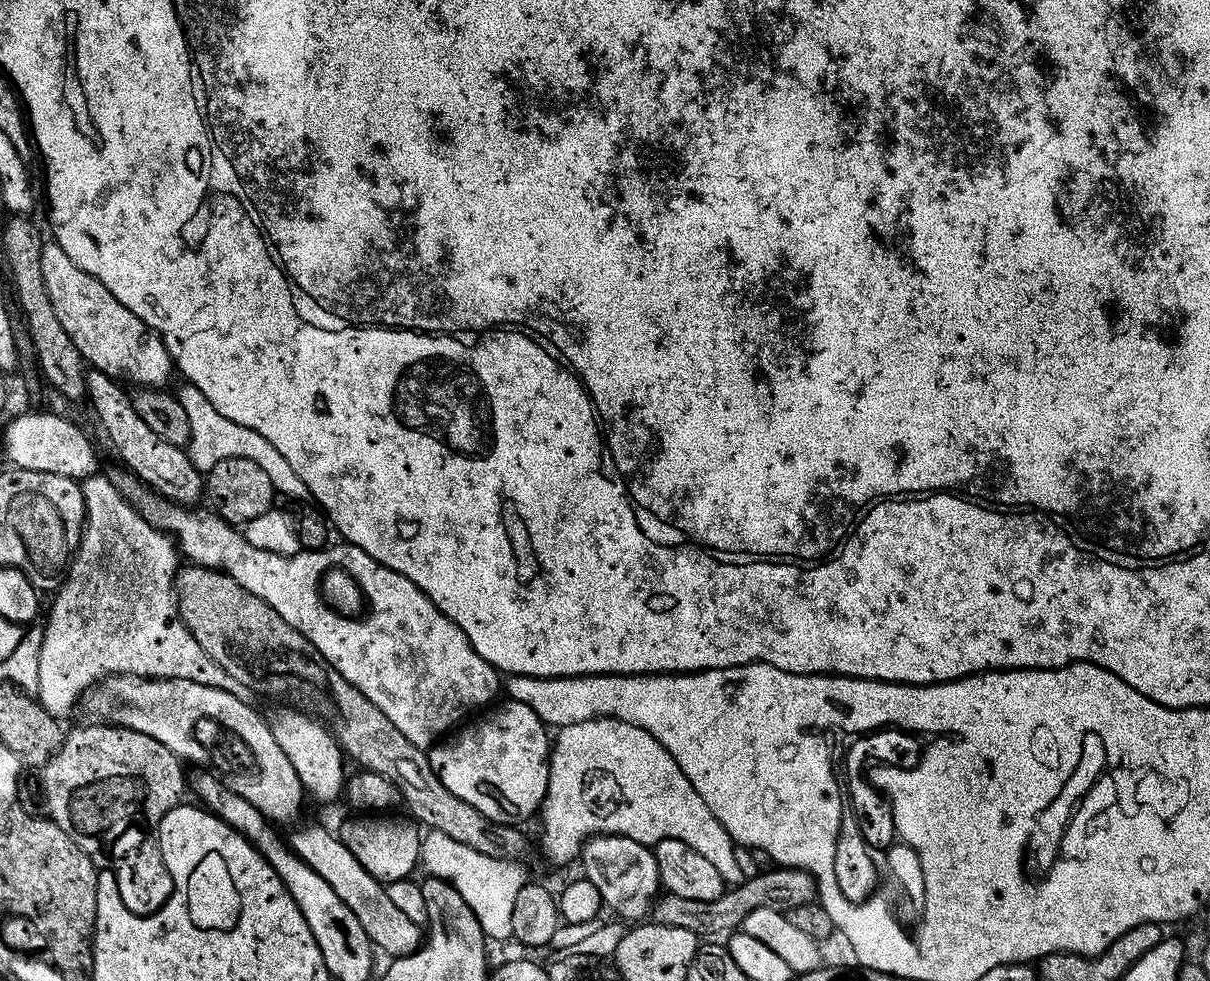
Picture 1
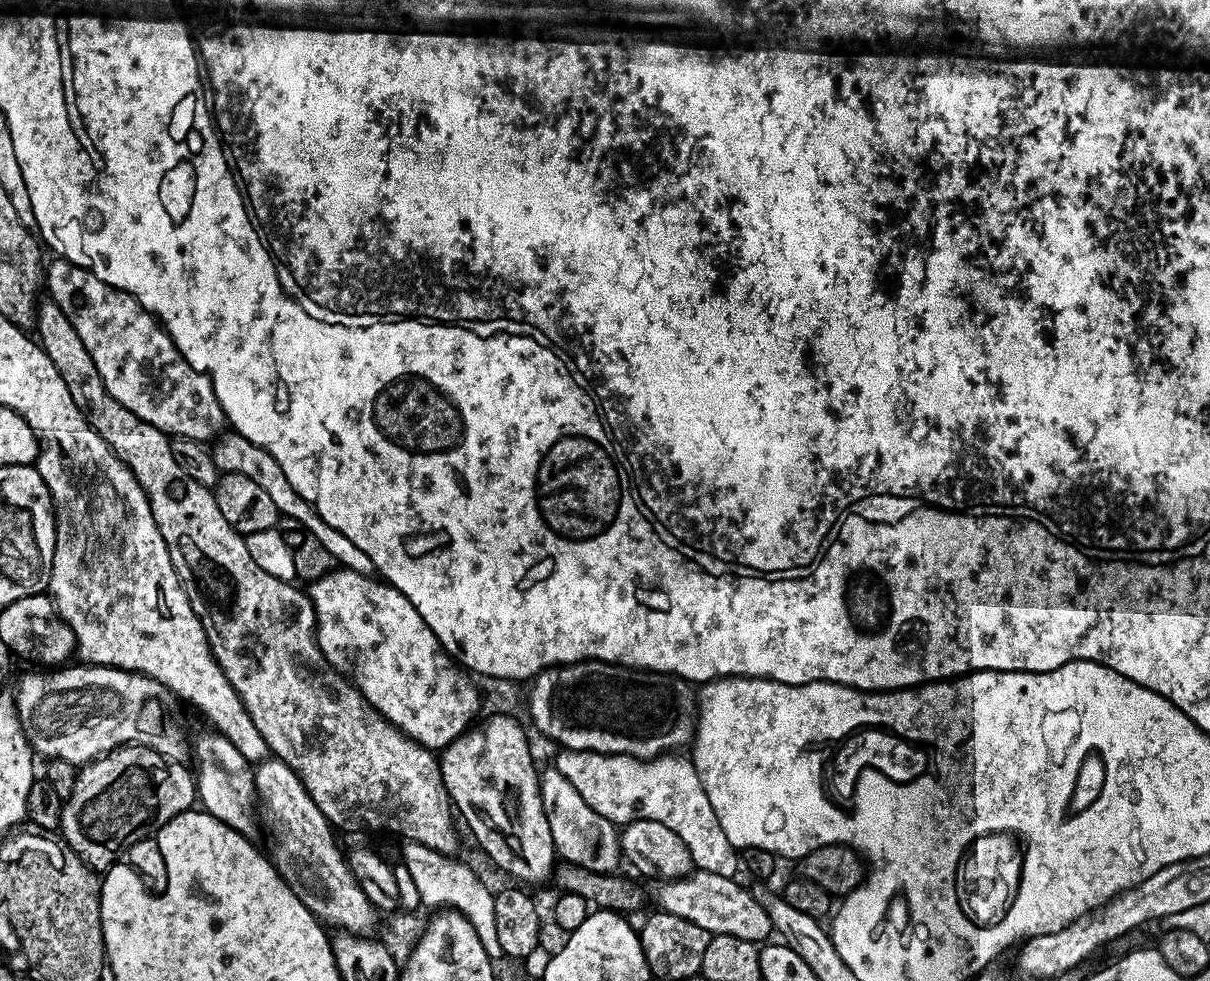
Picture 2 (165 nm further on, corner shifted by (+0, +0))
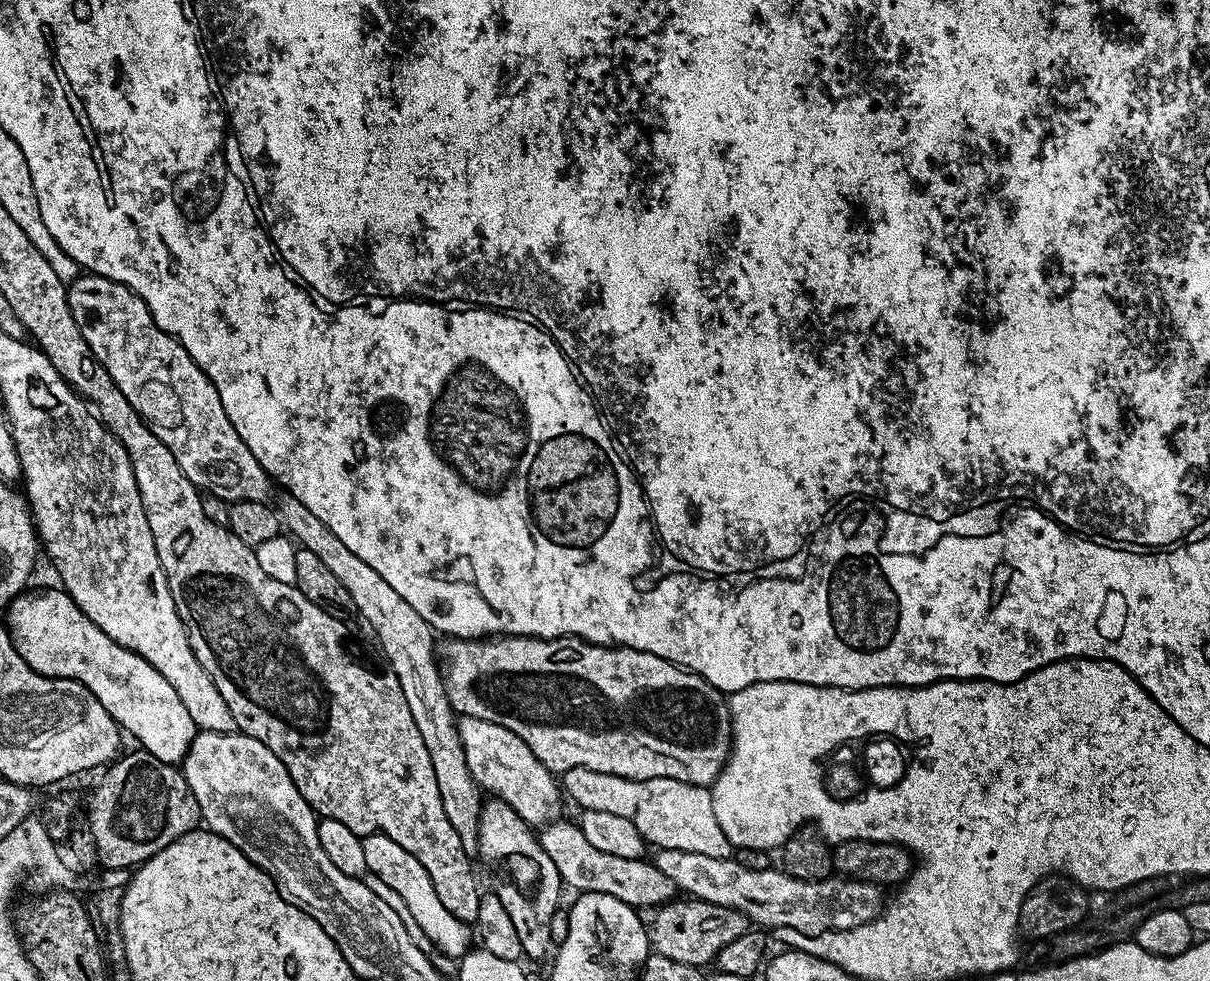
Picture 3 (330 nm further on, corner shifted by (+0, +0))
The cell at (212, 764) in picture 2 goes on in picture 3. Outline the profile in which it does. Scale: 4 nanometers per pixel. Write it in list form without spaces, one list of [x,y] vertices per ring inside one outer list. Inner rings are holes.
[[[59,587],[48,588],[45,592],[25,591],[16,597],[6,609],[8,621],[6,627],[10,643],[21,658],[29,664],[33,672],[40,676],[51,676],[66,680],[77,680],[88,689],[88,693],[108,711],[116,721],[134,739],[139,747],[164,764],[179,765],[185,759],[188,745],[198,729],[190,718],[190,710],[178,698],[178,690],[159,672],[151,662],[136,652],[114,642],[68,597]]]

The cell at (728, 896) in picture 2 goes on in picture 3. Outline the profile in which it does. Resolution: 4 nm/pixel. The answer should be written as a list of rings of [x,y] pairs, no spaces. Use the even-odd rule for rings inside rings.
[[[549,823],[539,833],[538,839],[546,854],[550,854],[550,858],[556,863],[561,881],[567,887],[569,884],[570,887],[577,888],[575,891],[580,894],[610,894],[637,910],[645,910],[644,908],[651,904],[663,905],[669,899],[668,879],[656,869],[655,863],[648,861],[647,864],[647,859],[644,858],[631,860],[618,858],[618,854],[602,854],[602,850],[597,850],[595,846],[590,846],[590,842],[586,842],[586,834],[582,834],[582,830],[575,823],[556,823]]]

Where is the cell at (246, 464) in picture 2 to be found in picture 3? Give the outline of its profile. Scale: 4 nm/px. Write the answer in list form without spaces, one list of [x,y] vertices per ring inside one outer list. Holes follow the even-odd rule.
[[[287,494],[281,497],[278,503],[281,525],[295,537],[299,547],[314,550],[314,554],[322,558],[322,563],[335,574],[338,582],[350,590],[350,598],[354,598],[358,616],[376,631],[380,648],[388,659],[385,660],[387,667],[398,678],[402,694],[406,694],[410,714],[414,714],[414,722],[418,722],[422,742],[426,742],[426,750],[430,750],[430,762],[434,762],[434,774],[438,778],[446,818],[450,818],[450,824],[454,830],[458,830],[465,852],[475,853],[480,843],[482,792],[466,766],[458,720],[444,692],[444,677],[438,667],[438,648],[432,645],[432,625],[420,617],[418,610],[414,610],[414,606],[410,606],[410,602],[406,602],[406,598],[402,598],[402,594],[398,594],[398,590],[394,590],[394,586],[390,586],[390,582],[386,582],[378,570],[366,566],[366,562],[362,562],[354,550],[346,550],[339,538],[318,518],[314,518],[314,514],[310,514],[310,510],[306,510],[298,498]]]

